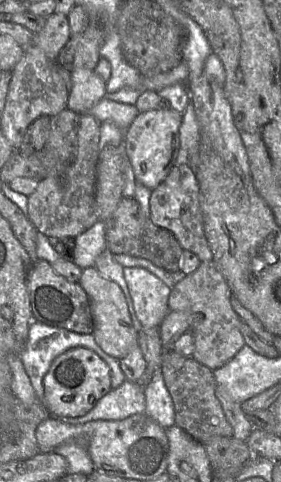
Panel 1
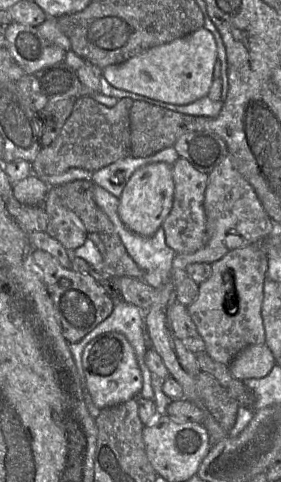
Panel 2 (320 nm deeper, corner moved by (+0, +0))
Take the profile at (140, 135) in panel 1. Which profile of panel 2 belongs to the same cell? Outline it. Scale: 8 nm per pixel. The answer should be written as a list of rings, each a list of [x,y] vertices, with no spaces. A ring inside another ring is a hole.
[[[157,162],[140,167],[133,173],[119,198],[118,214],[121,221],[136,234],[152,236],[162,227],[163,221],[171,211],[174,191],[171,165]]]

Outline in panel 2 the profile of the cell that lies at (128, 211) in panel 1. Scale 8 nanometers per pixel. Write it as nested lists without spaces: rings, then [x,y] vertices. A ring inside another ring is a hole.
[[[76,180],[57,187],[57,194],[63,204],[83,222],[88,233],[97,233],[98,206],[93,198],[94,183],[90,180]]]

